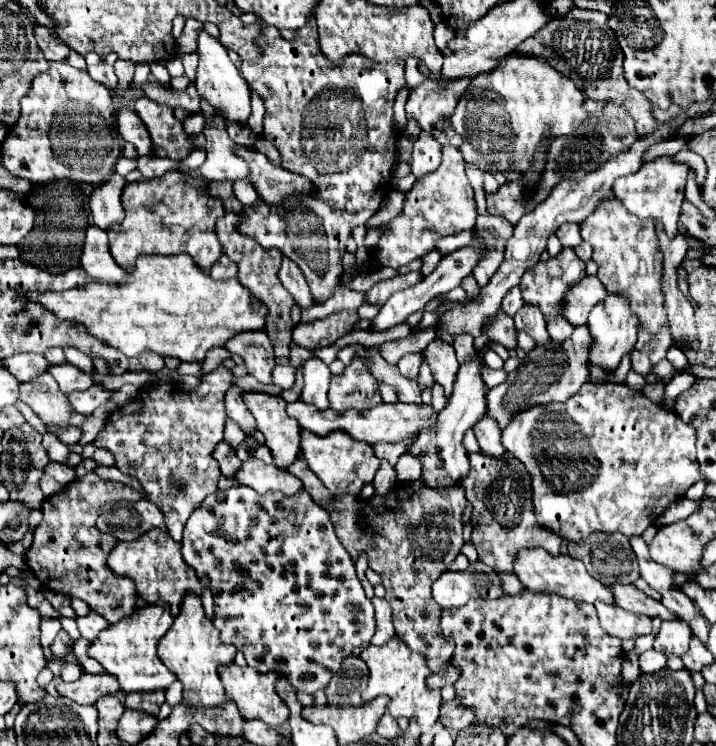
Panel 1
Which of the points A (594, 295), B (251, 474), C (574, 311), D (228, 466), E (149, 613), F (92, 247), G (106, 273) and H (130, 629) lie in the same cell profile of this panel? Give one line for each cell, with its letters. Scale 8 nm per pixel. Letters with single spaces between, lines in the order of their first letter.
A C
B
D
E H
F G

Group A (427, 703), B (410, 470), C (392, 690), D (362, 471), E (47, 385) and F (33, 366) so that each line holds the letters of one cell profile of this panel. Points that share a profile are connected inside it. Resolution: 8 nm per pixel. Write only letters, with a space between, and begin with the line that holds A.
A C
B
D
E
F

